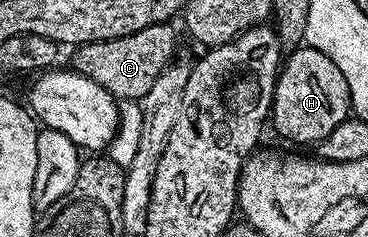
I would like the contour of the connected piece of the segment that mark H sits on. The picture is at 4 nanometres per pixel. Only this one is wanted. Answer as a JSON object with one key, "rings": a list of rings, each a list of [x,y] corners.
{"rings":[[[302,45],[284,56],[277,73],[277,84],[273,89],[271,127],[293,143],[316,145],[326,139],[345,119],[350,118],[347,77],[339,73],[339,65],[319,53],[319,49]]]}

